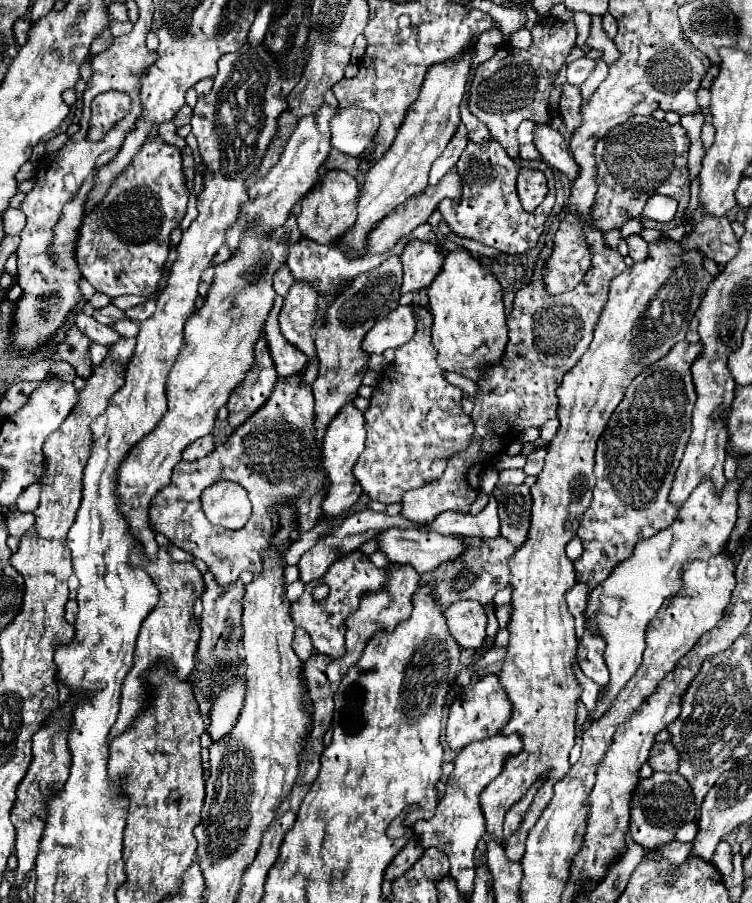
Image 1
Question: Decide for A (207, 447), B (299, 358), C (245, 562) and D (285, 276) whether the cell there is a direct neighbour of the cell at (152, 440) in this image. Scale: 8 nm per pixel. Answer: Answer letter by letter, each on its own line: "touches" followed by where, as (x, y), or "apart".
A: touches (192, 442)
B: touches (270, 311)
C: touches (155, 495)
D: touches (272, 278)

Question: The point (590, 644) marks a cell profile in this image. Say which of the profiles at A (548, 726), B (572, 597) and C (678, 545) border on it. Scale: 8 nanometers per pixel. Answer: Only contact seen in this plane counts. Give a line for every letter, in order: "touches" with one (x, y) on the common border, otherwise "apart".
A: touches (576, 651)
B: touches (583, 624)
C: touches (604, 650)

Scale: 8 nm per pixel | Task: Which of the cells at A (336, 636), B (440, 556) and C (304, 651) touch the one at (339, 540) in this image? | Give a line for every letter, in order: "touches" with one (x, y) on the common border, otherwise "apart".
A: touches (331, 565)
B: touches (397, 528)
C: apart

